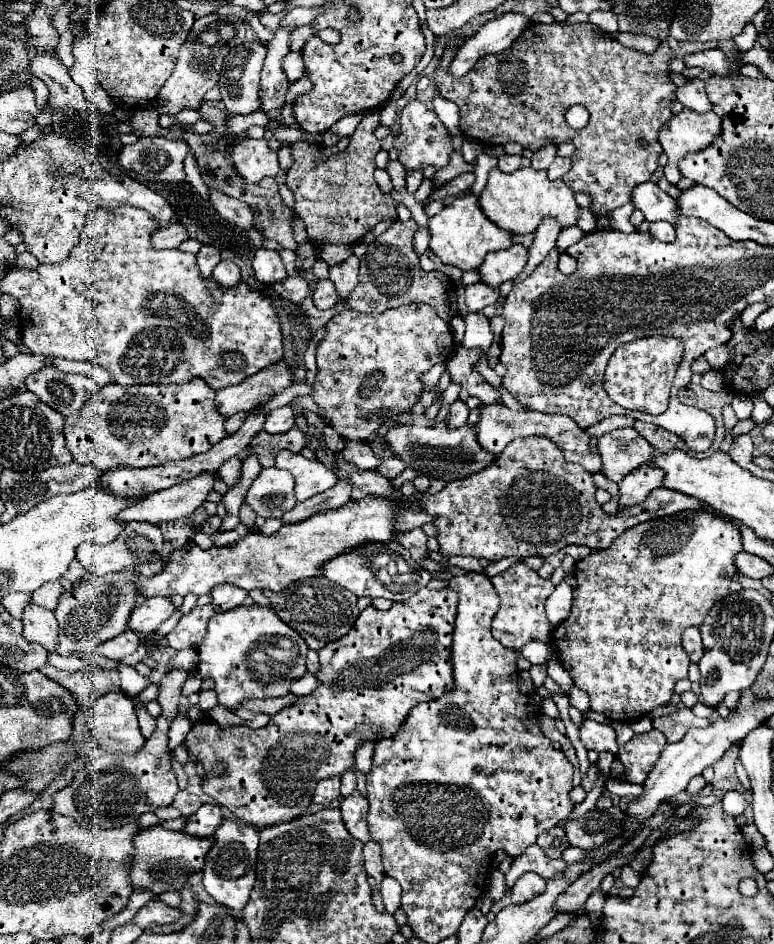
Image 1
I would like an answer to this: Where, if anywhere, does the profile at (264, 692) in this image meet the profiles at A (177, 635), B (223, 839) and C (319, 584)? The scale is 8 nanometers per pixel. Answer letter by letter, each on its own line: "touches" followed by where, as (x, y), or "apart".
A: touches (206, 631)
B: apart
C: touches (291, 628)

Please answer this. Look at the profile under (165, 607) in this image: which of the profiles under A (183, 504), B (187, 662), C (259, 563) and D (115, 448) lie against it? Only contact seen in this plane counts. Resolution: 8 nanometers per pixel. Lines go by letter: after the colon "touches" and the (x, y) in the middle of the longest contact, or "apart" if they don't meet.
A: apart
B: apart
C: touches (155, 596)
D: apart

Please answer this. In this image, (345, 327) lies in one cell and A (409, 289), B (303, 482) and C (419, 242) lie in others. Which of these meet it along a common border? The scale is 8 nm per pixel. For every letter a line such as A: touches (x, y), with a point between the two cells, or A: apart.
A: touches (401, 306)
B: apart
C: apart

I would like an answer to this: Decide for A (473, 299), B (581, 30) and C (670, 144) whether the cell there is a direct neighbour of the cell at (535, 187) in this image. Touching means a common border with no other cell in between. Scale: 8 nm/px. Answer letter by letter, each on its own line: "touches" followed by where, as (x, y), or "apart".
A: apart
B: touches (568, 185)
C: apart

